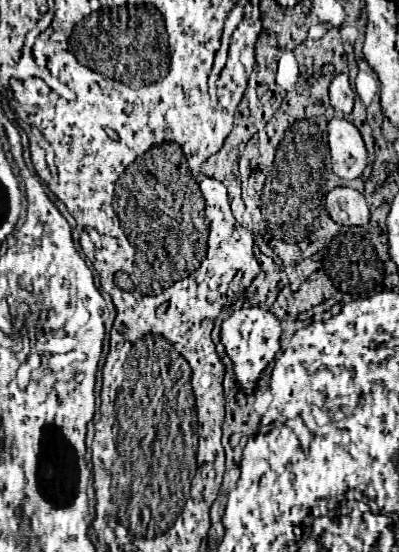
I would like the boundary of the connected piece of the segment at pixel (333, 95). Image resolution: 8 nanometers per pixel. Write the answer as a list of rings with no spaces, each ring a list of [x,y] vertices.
[[[336,74],[330,84],[330,102],[336,112],[348,116],[354,106],[354,92],[348,82],[348,74]]]

